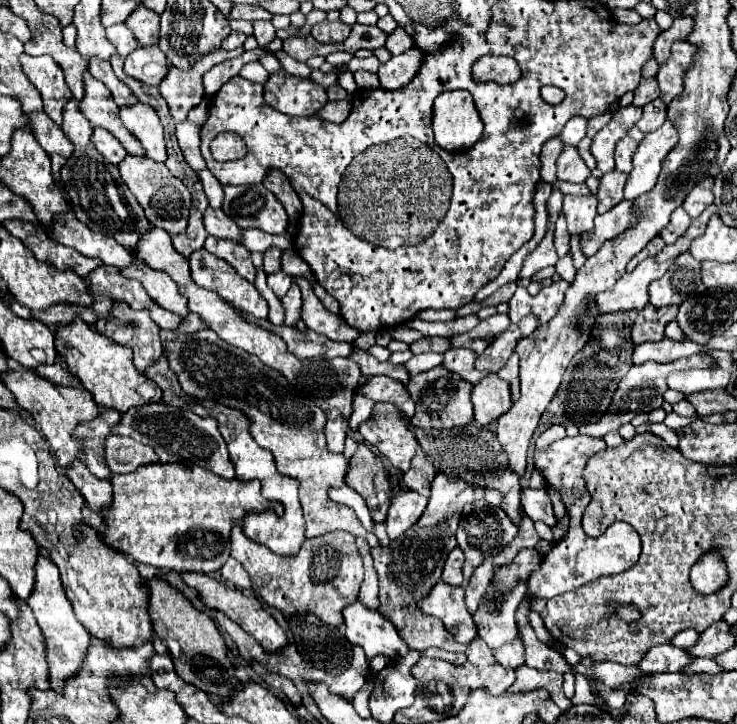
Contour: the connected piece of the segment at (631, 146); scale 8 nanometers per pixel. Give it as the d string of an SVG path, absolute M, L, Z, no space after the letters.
M625 136L617 142L617 148L615 148L615 164L617 164L617 170L619 172L625 172L629 174L631 172L631 166L633 166L633 154L637 150L639 142Z

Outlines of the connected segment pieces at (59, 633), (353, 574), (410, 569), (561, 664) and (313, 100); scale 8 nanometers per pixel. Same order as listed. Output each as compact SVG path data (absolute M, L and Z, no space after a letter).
M41 554L35 564L35 588L27 600L31 610L35 612L35 618L45 634L45 646L47 646L47 662L49 662L49 674L51 674L51 688L63 690L65 680L73 678L73 674L79 672L83 666L83 656L87 656L87 648L91 644L89 632L83 628L83 624L75 618L73 606L69 598L65 596L59 570L49 560L49 556Z
M235 524L231 530L231 556L237 558L251 576L253 588L263 600L283 612L289 612L289 604L299 612L313 612L323 624L343 624L343 608L357 600L359 586L363 582L363 562L357 552L355 536L347 532L331 532L319 538L303 542L299 554L283 558L257 542L249 542L243 528Z
M439 472L435 480L431 482L431 496L429 504L419 518L415 526L411 526L405 534L395 538L389 546L379 546L371 550L371 556L375 560L375 570L379 574L379 612L393 622L399 636L405 640L405 644L413 650L427 650L427 648L443 648L449 652L465 652L467 646L455 642L451 634L443 628L443 622L435 616L427 616L417 608L417 600L431 590L431 586L439 580L443 572L443 562L447 554L457 546L455 534L461 520L461 512L465 504L475 502L475 490L477 486L467 482L461 476L447 476L445 472Z
M525 594L523 604L519 604L517 612L515 612L515 620L517 620L517 628L519 628L519 636L525 648L525 664L537 670L555 670L555 672L569 672L571 666L567 664L567 660L563 658L563 654L559 654L557 650L545 646L543 642L537 640L529 620L529 596Z
M283 70L267 78L263 94L269 106L289 116L313 116L329 100L323 86Z

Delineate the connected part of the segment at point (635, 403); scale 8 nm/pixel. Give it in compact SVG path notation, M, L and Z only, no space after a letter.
M695 354L691 358L679 358L677 362L671 362L671 364L647 362L643 366L631 366L631 370L625 374L625 378L621 380L619 388L613 394L613 400L609 404L609 412L599 422L593 424L593 428L591 428L593 434L587 434L587 436L591 436L591 438L603 438L609 430L619 430L621 424L631 422L635 414L639 414L639 412L651 412L655 408L655 398L661 396L667 390L665 378L667 378L669 372L681 370L681 368L711 368L711 366L715 366L715 362L707 354L705 356Z

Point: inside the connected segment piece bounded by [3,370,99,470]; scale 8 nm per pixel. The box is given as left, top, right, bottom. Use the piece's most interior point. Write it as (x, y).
(56, 410)

